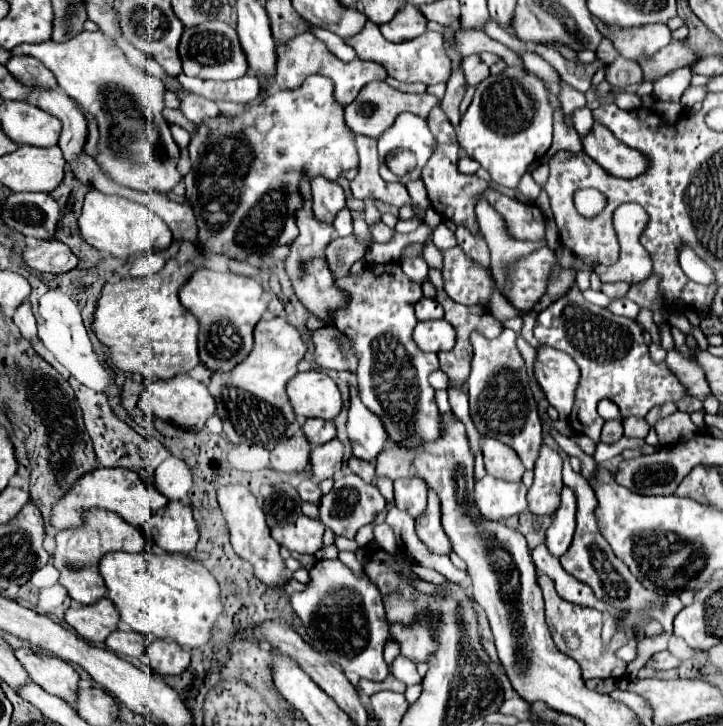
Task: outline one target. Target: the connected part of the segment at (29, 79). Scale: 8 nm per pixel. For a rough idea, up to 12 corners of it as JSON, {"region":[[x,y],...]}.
{"region":[[12,56],[6,68],[26,86],[56,86],[32,56]]}

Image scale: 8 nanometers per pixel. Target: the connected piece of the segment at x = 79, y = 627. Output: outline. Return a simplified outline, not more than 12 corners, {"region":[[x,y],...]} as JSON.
{"region":[[108,598],[64,618],[84,640],[106,640],[120,614]]}

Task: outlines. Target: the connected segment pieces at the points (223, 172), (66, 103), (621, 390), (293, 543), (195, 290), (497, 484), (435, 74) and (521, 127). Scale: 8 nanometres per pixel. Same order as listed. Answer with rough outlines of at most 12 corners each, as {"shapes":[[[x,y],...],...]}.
{"shapes":[[[312,76],[188,144],[198,252],[298,236],[298,182],[358,166]],[[28,88],[28,102],[62,122],[68,166],[84,152],[88,120],[58,88]],[[576,280],[538,314],[540,344],[582,378],[568,422],[600,440],[622,416],[688,394],[650,358],[642,326],[586,302]],[[308,516],[272,528],[280,546],[300,554],[320,550],[324,524]],[[198,270],[180,288],[206,368],[230,372],[268,308],[254,278]],[[486,474],[474,502],[488,520],[528,508],[526,486]],[[374,22],[344,38],[400,82],[446,82],[450,60],[438,32],[400,44]],[[506,66],[476,86],[456,134],[518,188],[552,144],[544,82]]]}

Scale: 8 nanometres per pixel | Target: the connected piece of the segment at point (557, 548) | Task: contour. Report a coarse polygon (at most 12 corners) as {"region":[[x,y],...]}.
{"region":[[574,494],[562,502],[546,530],[546,548],[560,558],[570,548],[576,514]]}

